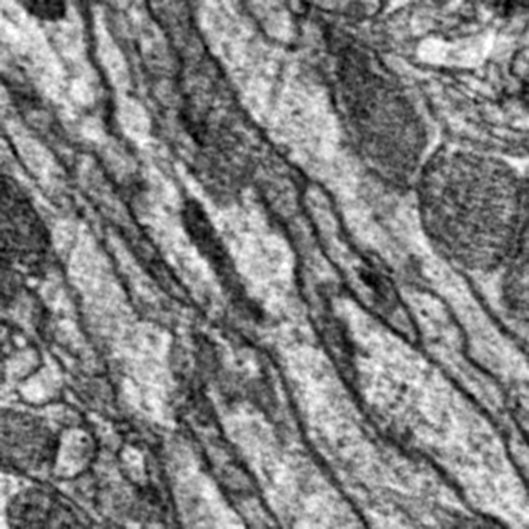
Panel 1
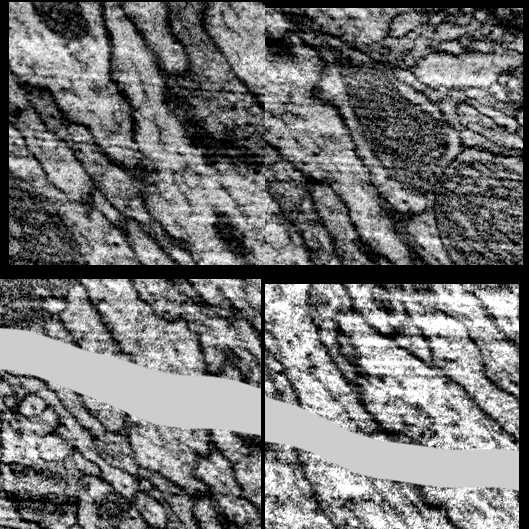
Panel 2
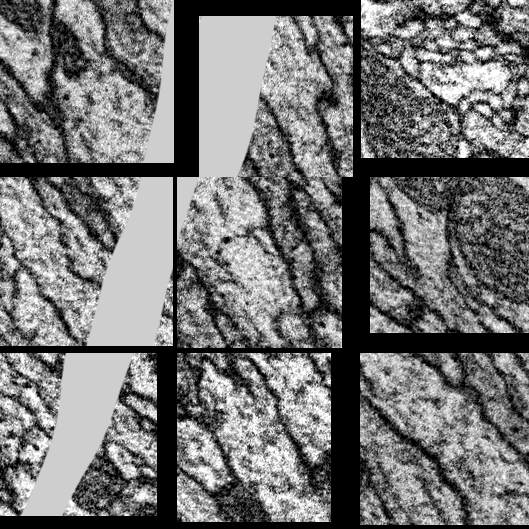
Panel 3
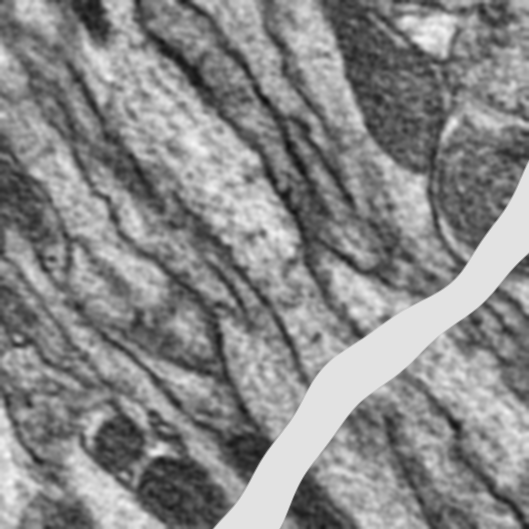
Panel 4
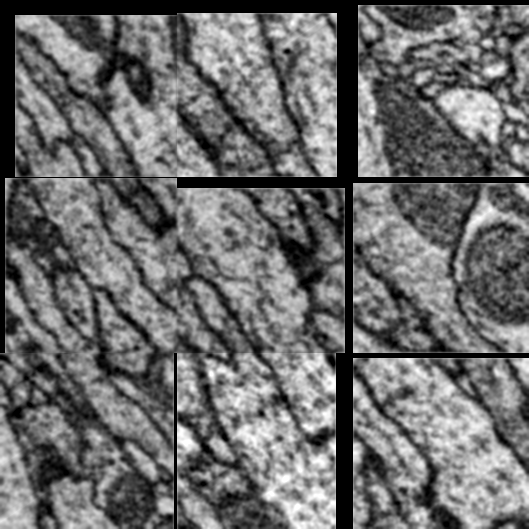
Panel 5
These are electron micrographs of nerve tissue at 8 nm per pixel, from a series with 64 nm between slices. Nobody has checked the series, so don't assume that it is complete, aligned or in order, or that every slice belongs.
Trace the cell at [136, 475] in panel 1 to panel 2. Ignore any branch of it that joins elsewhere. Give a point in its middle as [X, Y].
[155, 515]

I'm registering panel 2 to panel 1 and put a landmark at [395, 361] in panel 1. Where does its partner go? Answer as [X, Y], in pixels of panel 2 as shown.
[411, 384]

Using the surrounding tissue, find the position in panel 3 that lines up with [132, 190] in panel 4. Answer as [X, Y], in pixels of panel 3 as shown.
[87, 216]

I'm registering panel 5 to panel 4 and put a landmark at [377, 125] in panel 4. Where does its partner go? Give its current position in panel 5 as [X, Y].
[405, 200]

